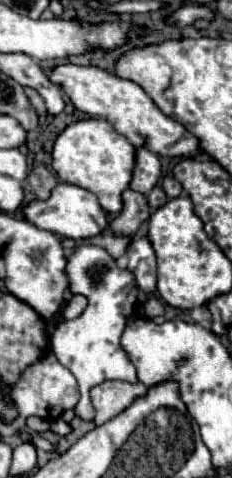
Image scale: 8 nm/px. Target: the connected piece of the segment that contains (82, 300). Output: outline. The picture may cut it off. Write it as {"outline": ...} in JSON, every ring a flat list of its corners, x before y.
{"outline":[[74,295,71,300,68,301,67,306,63,308,61,314,66,320,77,318,82,314,87,304,88,301,86,297,82,295]]}

